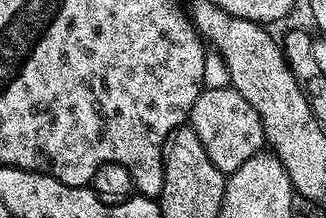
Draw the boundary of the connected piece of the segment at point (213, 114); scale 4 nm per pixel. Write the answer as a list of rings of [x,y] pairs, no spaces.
[[[230,86],[225,88],[204,88],[197,96],[197,104],[193,104],[189,125],[193,132],[197,132],[197,140],[205,144],[205,152],[209,152],[209,160],[217,164],[217,168],[224,176],[229,176],[245,160],[249,160],[255,154],[264,149],[263,121],[257,116],[257,108],[241,96],[241,92],[232,90]]]

